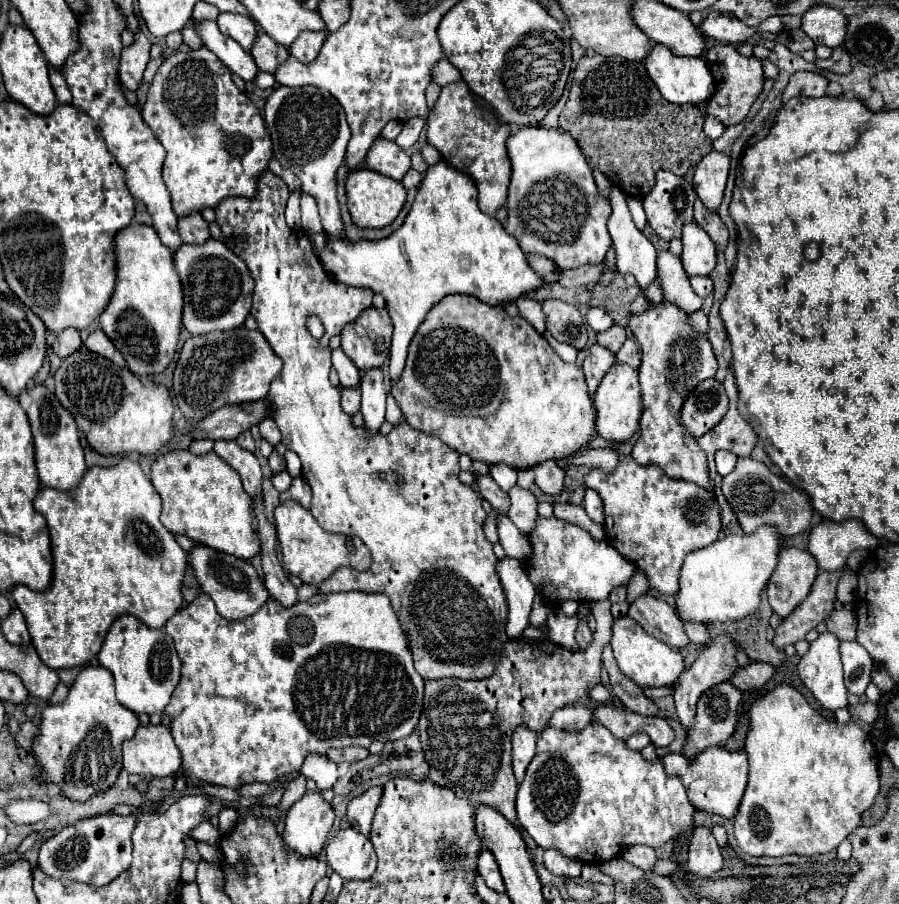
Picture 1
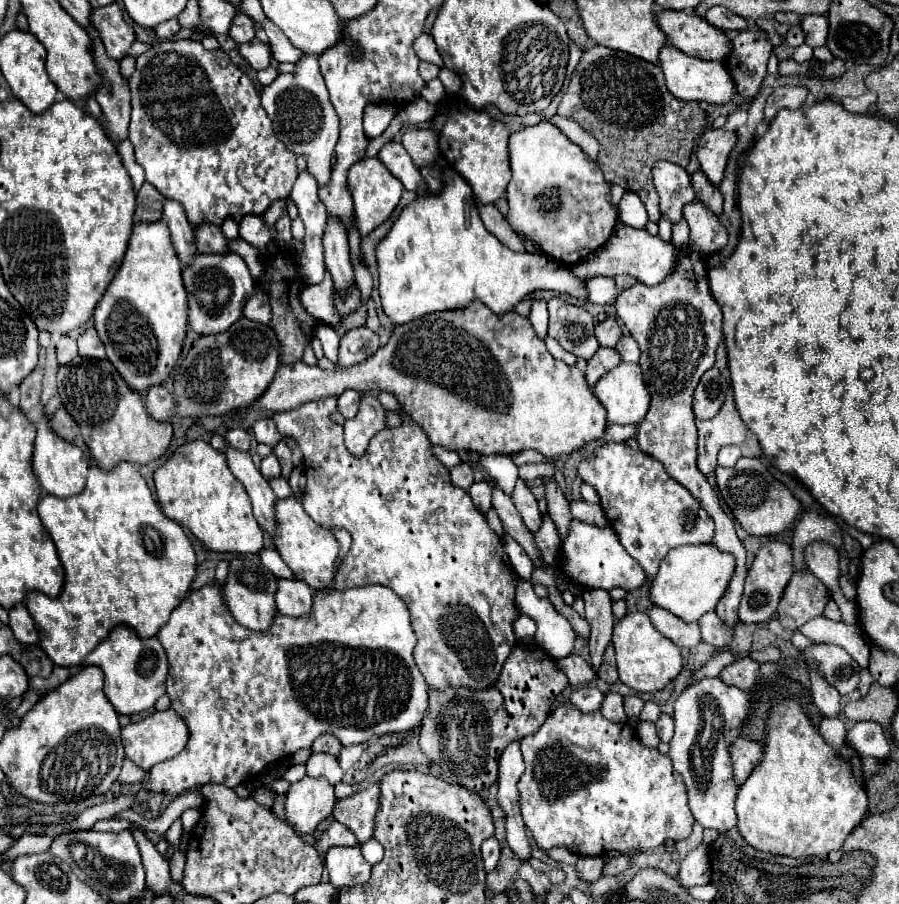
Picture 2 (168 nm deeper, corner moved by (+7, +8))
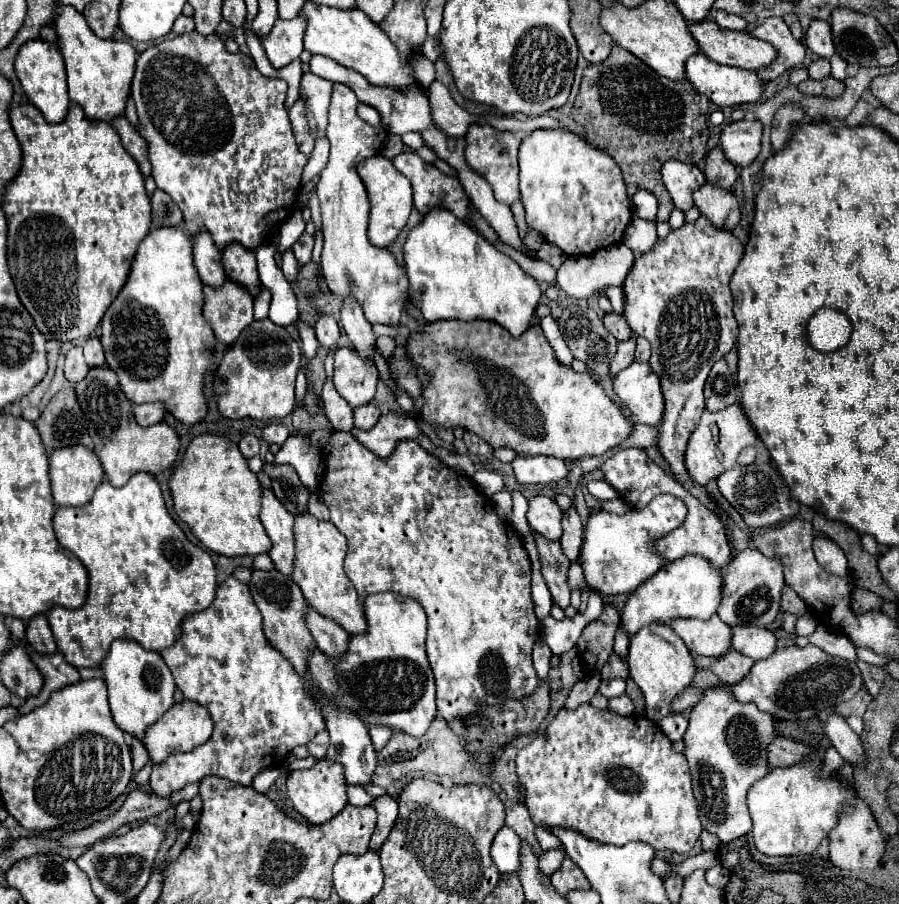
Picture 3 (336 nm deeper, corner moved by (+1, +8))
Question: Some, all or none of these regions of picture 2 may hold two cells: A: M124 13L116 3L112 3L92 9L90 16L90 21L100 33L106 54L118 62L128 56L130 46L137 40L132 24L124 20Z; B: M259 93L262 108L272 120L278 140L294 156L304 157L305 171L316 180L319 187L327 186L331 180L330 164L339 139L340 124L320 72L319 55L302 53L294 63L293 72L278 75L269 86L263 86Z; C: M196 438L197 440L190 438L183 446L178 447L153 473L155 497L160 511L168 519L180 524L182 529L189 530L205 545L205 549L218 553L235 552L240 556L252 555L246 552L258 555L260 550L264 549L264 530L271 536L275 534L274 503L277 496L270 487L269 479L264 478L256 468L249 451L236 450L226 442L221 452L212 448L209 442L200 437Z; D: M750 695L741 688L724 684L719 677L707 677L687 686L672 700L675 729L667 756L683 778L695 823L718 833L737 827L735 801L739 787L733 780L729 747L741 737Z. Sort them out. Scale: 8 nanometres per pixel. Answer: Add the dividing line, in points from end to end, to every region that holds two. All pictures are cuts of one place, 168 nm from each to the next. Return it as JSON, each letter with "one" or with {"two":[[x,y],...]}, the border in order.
{"A":"one","B":"one","C":{"two":[[222,452],[227,467],[243,486],[249,499],[253,516],[263,531]]},"D":"one"}

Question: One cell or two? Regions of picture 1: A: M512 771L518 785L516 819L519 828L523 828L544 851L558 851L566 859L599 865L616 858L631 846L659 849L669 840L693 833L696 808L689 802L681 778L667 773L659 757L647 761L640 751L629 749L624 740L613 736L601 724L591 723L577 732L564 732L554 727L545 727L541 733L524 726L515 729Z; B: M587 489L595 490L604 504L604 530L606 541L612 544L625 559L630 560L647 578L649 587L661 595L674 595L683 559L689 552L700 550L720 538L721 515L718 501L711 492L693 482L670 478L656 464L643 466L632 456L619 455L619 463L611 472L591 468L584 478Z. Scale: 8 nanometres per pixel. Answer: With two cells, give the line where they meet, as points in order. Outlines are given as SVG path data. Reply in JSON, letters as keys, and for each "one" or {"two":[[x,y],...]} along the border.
{"A":{"two":[[538,733],[535,736],[534,755],[528,763],[522,782],[518,785]]},"B":"one"}

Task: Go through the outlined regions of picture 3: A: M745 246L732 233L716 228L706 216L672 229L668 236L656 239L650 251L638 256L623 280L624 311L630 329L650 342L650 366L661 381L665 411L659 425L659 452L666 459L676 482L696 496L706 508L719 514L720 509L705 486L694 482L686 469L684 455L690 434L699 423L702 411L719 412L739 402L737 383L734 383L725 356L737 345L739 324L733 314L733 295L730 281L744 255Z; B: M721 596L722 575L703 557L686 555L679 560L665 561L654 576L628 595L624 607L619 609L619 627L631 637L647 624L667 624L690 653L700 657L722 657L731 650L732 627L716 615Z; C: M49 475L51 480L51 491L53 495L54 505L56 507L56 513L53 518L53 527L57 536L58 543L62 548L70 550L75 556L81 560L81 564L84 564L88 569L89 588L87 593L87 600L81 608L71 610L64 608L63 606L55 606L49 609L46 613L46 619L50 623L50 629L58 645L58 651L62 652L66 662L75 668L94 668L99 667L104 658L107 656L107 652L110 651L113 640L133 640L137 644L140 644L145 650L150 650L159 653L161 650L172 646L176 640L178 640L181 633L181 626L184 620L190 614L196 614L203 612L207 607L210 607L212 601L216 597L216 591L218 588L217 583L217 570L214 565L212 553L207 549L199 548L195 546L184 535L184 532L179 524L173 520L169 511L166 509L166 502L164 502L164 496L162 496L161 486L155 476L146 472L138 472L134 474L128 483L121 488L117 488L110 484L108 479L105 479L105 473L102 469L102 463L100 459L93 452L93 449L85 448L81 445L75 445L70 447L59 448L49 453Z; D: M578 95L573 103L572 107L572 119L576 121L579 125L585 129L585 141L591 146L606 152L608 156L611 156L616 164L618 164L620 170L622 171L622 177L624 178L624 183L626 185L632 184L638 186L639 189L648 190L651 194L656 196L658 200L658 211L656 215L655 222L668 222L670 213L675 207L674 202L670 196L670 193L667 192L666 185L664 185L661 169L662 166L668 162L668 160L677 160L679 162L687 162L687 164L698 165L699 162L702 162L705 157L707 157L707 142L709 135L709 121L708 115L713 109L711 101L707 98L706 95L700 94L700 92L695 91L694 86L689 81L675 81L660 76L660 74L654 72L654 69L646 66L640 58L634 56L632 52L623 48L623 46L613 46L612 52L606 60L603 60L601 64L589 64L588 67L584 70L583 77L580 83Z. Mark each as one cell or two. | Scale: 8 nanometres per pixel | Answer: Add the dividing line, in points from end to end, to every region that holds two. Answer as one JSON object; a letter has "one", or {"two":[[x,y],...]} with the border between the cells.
{"A":{"two":[[724,359],[719,359],[707,374],[702,388],[705,409]]},"B":{"two":[[715,614],[704,620],[679,617],[668,624]]},"C":{"two":[[104,478],[95,488],[91,499],[87,503],[76,506],[59,505],[56,508]]},"D":"one"}

